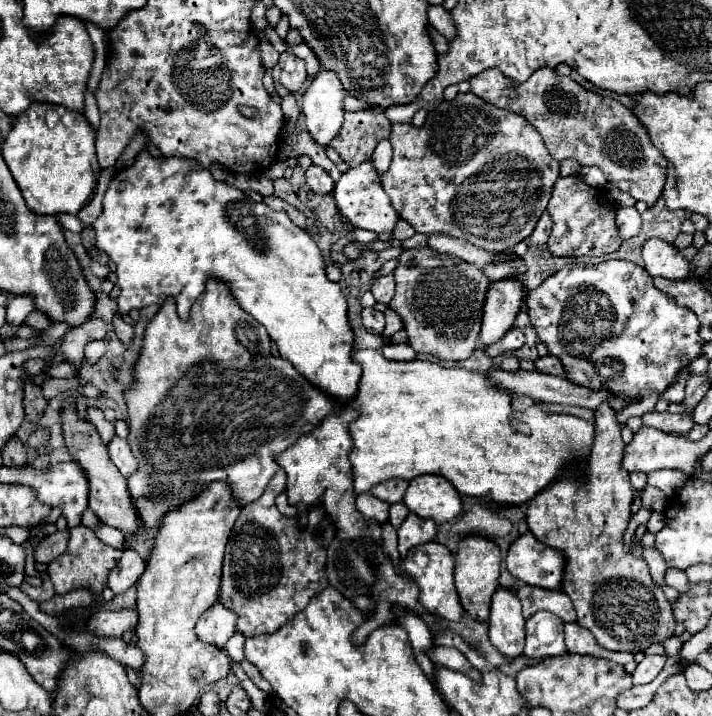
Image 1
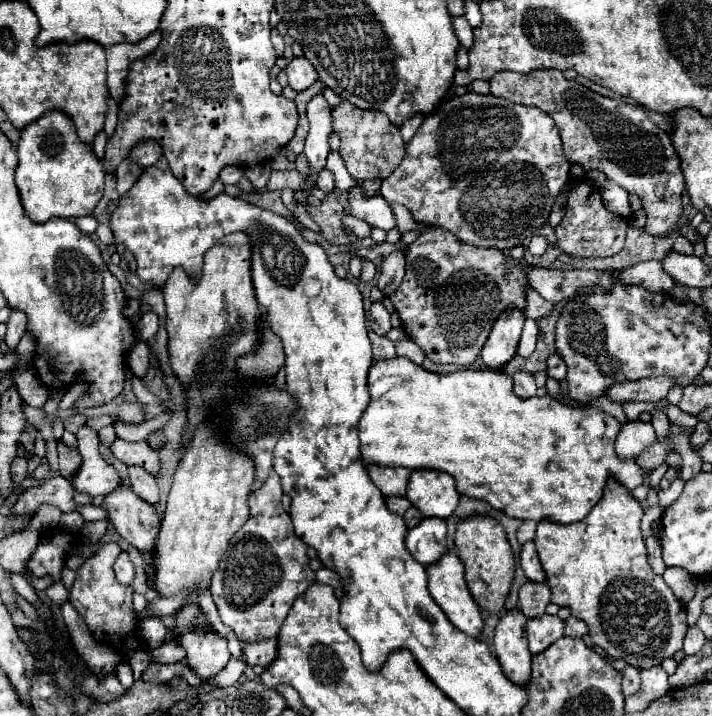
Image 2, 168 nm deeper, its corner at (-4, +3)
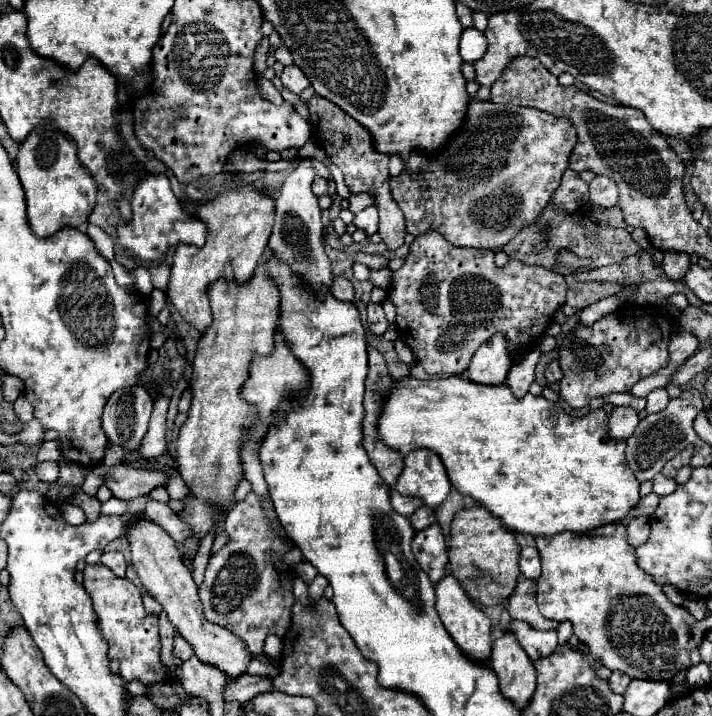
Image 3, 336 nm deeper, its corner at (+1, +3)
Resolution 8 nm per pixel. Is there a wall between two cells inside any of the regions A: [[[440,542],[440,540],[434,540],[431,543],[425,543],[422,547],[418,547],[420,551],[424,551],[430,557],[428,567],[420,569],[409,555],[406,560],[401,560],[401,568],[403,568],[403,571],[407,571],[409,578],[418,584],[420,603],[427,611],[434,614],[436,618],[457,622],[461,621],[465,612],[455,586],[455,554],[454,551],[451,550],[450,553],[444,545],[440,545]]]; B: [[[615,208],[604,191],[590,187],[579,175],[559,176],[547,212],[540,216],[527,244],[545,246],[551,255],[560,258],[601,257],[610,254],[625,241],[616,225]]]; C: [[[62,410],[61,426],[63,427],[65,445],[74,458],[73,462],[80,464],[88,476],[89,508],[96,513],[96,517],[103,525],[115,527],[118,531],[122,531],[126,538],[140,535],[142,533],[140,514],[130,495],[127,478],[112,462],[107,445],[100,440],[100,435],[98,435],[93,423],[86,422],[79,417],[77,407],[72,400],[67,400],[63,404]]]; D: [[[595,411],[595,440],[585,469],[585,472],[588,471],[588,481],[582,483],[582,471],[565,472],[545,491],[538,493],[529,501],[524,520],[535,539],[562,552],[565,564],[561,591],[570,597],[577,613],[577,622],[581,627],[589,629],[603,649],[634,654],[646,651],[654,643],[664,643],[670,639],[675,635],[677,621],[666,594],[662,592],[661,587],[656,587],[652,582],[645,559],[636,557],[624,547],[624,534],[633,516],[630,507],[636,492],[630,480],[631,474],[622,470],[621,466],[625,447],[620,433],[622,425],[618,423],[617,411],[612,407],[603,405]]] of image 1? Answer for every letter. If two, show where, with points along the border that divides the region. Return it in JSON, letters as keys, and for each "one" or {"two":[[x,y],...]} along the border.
{"A":"one","B":{"two":[[547,211],[552,224],[545,245]]},"C":"one","D":"one"}

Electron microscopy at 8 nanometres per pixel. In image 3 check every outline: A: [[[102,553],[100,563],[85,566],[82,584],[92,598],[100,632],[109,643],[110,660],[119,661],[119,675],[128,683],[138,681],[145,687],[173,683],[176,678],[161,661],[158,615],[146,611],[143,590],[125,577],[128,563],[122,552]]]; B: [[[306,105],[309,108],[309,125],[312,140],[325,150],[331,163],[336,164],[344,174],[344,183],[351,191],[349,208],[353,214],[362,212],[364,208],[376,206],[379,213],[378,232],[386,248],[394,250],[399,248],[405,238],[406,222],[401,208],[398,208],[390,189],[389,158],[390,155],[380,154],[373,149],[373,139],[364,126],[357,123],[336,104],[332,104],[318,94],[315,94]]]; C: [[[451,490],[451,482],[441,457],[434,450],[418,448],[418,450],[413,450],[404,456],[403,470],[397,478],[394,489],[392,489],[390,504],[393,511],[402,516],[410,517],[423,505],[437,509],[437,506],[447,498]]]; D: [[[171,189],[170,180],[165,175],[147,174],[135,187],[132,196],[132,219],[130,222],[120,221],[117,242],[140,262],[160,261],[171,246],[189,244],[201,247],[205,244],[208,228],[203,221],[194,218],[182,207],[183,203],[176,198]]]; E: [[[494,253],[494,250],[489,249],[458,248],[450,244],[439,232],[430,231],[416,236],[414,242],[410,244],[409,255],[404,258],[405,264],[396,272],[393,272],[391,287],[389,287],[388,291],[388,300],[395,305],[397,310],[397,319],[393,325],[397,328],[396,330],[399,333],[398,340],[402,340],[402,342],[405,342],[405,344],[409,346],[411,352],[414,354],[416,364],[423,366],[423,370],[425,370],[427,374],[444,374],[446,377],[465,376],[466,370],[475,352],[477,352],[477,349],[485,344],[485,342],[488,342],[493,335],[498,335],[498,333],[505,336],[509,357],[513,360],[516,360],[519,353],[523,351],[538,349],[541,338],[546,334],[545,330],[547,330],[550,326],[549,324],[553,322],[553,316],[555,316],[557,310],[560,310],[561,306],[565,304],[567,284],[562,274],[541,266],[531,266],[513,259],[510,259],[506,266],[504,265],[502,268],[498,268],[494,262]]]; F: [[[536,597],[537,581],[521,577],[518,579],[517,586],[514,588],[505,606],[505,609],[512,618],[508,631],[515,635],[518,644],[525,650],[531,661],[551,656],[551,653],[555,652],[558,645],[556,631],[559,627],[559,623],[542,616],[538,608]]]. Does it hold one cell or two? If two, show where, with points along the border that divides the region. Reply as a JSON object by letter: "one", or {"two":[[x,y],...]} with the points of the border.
{"A":{"two":[[99,563],[106,565],[115,574],[124,577]]},"B":{"two":[[351,195],[361,192],[368,193],[374,200],[374,205]]},"C":{"two":[[394,489],[403,495],[417,497],[424,504]]},"D":"one","E":"one","F":{"two":[[512,620],[524,621],[530,627],[537,629],[555,631]]}}

